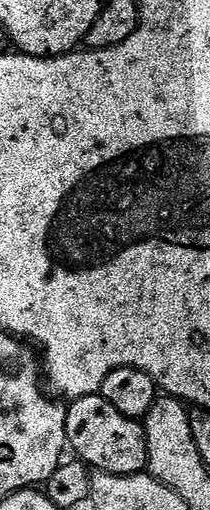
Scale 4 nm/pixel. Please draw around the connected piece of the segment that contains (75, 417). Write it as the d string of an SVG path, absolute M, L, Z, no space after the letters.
M101 393L73 399L66 406L66 440L72 454L74 450L73 457L77 461L85 462L91 471L128 476L129 474L141 474L147 469L148 444L143 423L124 416L124 412L116 412L116 408L112 408L112 404L108 404L108 400L104 400Z

